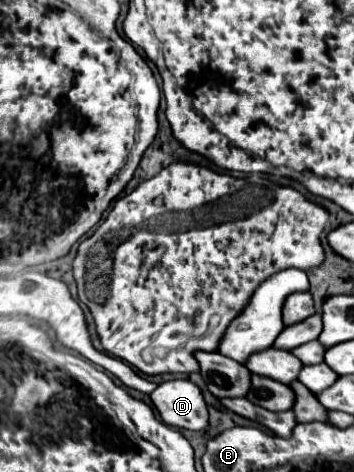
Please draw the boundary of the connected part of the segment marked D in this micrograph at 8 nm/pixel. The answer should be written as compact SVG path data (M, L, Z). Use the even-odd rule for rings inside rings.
M173 379L161 383L151 399L161 419L177 429L199 431L209 423L209 409L203 391L189 379Z

